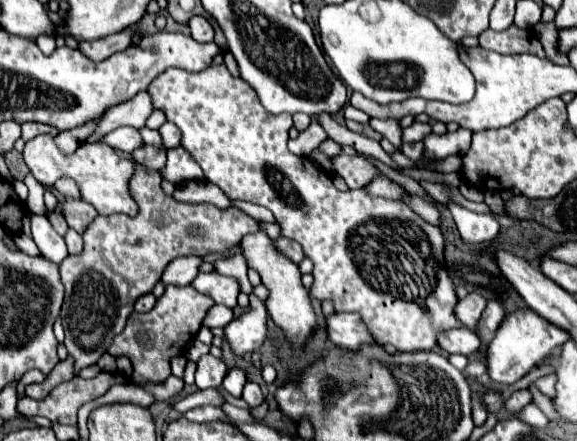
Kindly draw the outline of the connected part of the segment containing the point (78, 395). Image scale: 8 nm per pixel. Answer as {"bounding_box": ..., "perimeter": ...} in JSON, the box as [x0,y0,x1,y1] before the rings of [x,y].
{"bounding_box":[18,371,122,425],"perimeter":[[[102,371],[94,379],[74,377],[62,385],[54,387],[46,395],[46,399],[32,401],[30,397],[22,395],[18,399],[18,411],[22,415],[42,415],[42,417],[48,417],[50,421],[62,423],[62,425],[76,425],[78,409],[84,403],[102,397],[118,381],[122,381],[120,375],[106,373],[106,371]]]}

